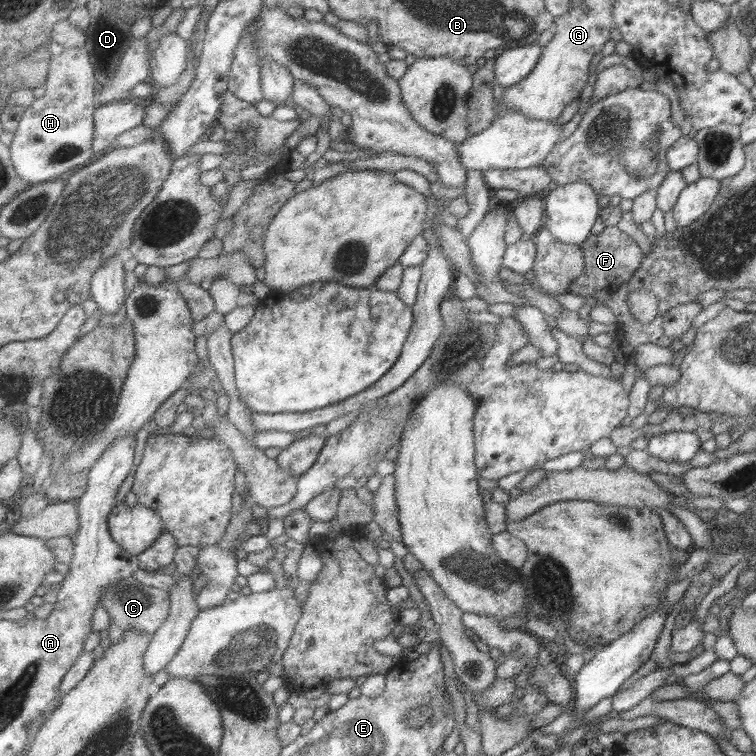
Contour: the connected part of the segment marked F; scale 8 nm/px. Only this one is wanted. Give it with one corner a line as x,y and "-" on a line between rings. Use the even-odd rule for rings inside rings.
616,226
605,227
598,234
590,234
579,246
583,253
583,272
575,280
571,280
567,292
584,298
599,290
606,290
608,293
616,292
621,284
633,276
633,272
639,268
644,256
640,244
619,231

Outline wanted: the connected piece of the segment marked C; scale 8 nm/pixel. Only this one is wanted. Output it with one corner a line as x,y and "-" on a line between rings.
133,576
103,587
100,605
109,610
112,620
121,629
139,630
139,632
154,636
170,617
172,600
167,590
146,585

